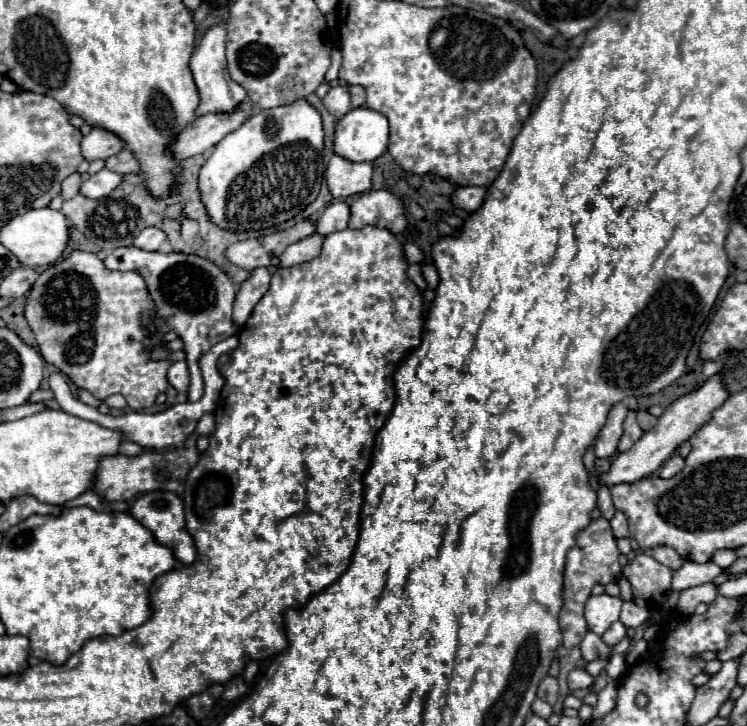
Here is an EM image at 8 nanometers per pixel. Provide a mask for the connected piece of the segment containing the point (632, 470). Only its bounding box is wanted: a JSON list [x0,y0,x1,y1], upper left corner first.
[599,375,729,487]

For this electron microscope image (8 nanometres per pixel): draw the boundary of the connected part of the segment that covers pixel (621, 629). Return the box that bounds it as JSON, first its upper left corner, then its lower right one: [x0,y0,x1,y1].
[603,621,627,645]

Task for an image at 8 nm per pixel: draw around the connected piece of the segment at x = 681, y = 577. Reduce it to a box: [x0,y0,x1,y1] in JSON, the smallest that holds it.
[673,559,723,591]

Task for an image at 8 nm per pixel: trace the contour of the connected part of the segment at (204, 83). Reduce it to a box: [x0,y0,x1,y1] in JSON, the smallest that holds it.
[191,23,247,115]

